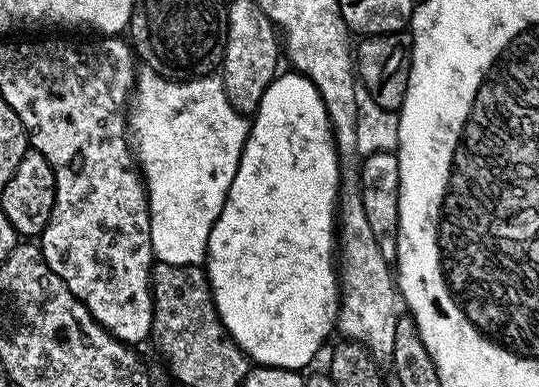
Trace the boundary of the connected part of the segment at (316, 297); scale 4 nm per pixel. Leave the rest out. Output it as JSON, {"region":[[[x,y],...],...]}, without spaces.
{"region":[[[293,70],[283,71],[275,76],[268,90],[264,90],[264,98],[260,98],[258,111],[253,113],[250,134],[246,137],[246,145],[242,151],[240,166],[236,170],[236,178],[232,178],[232,186],[226,195],[224,210],[220,210],[220,218],[216,218],[208,234],[208,250],[204,261],[204,271],[210,280],[210,289],[214,295],[218,317],[224,322],[230,337],[238,341],[241,348],[246,349],[247,356],[255,365],[267,368],[302,366],[298,364],[308,363],[321,350],[326,335],[330,331],[332,333],[335,331],[340,299],[340,285],[336,271],[336,209],[339,191],[340,157],[338,148],[334,145],[334,127],[330,124],[324,98],[320,98],[320,90],[306,76]]]}

